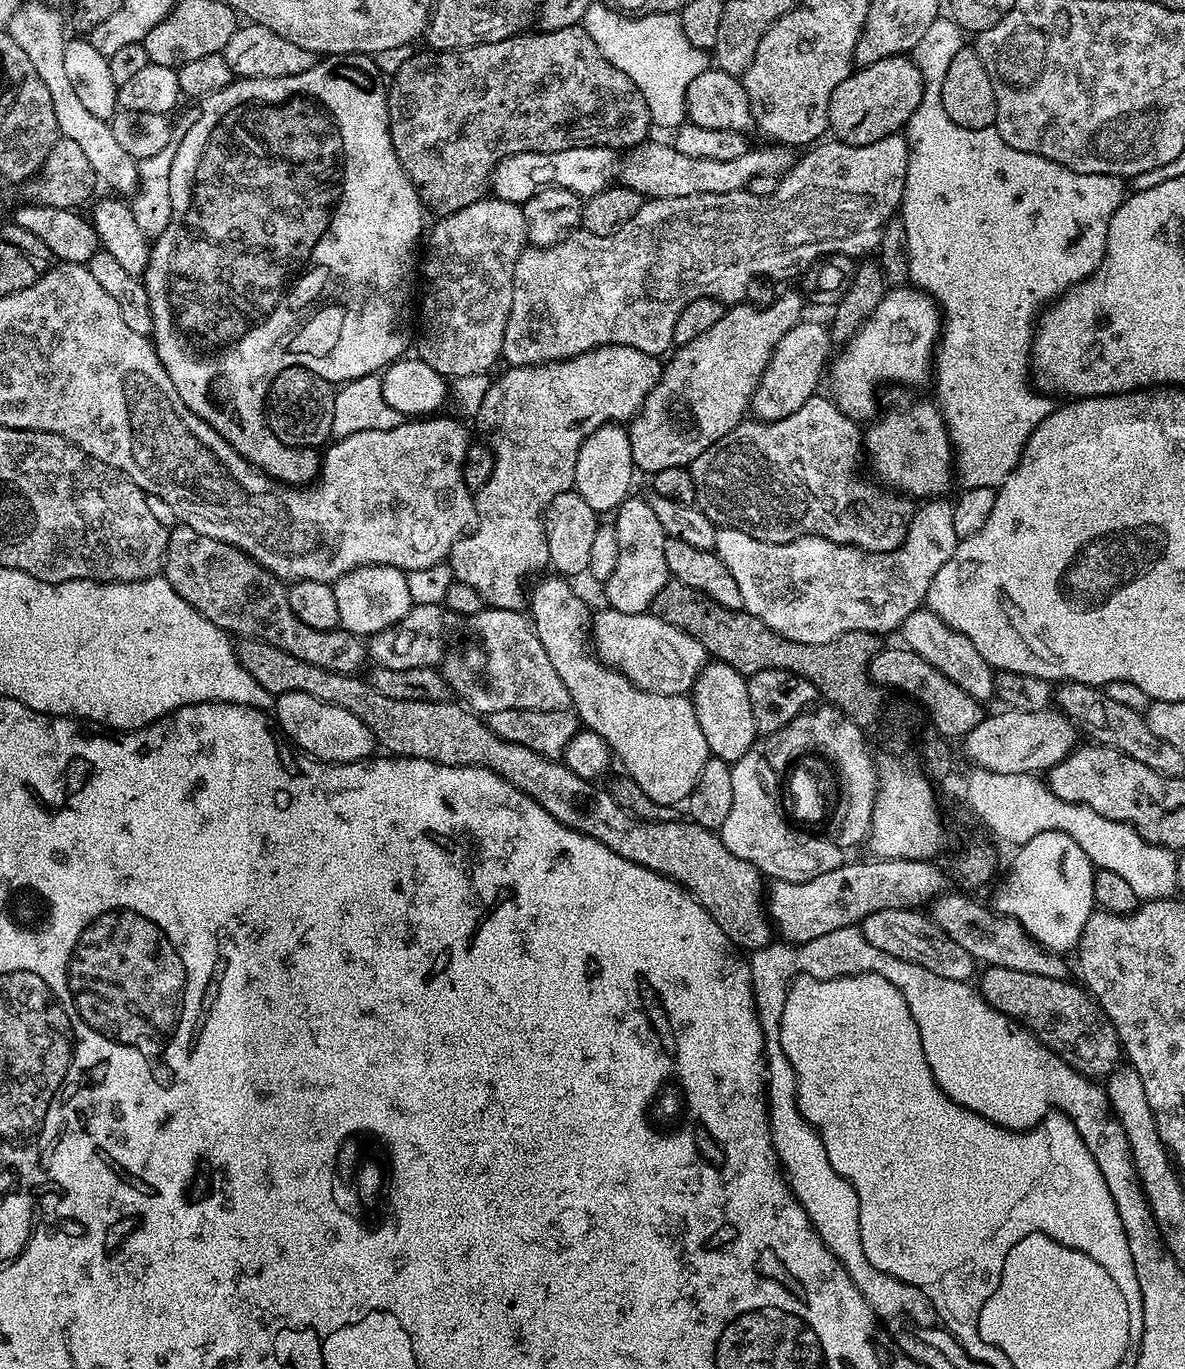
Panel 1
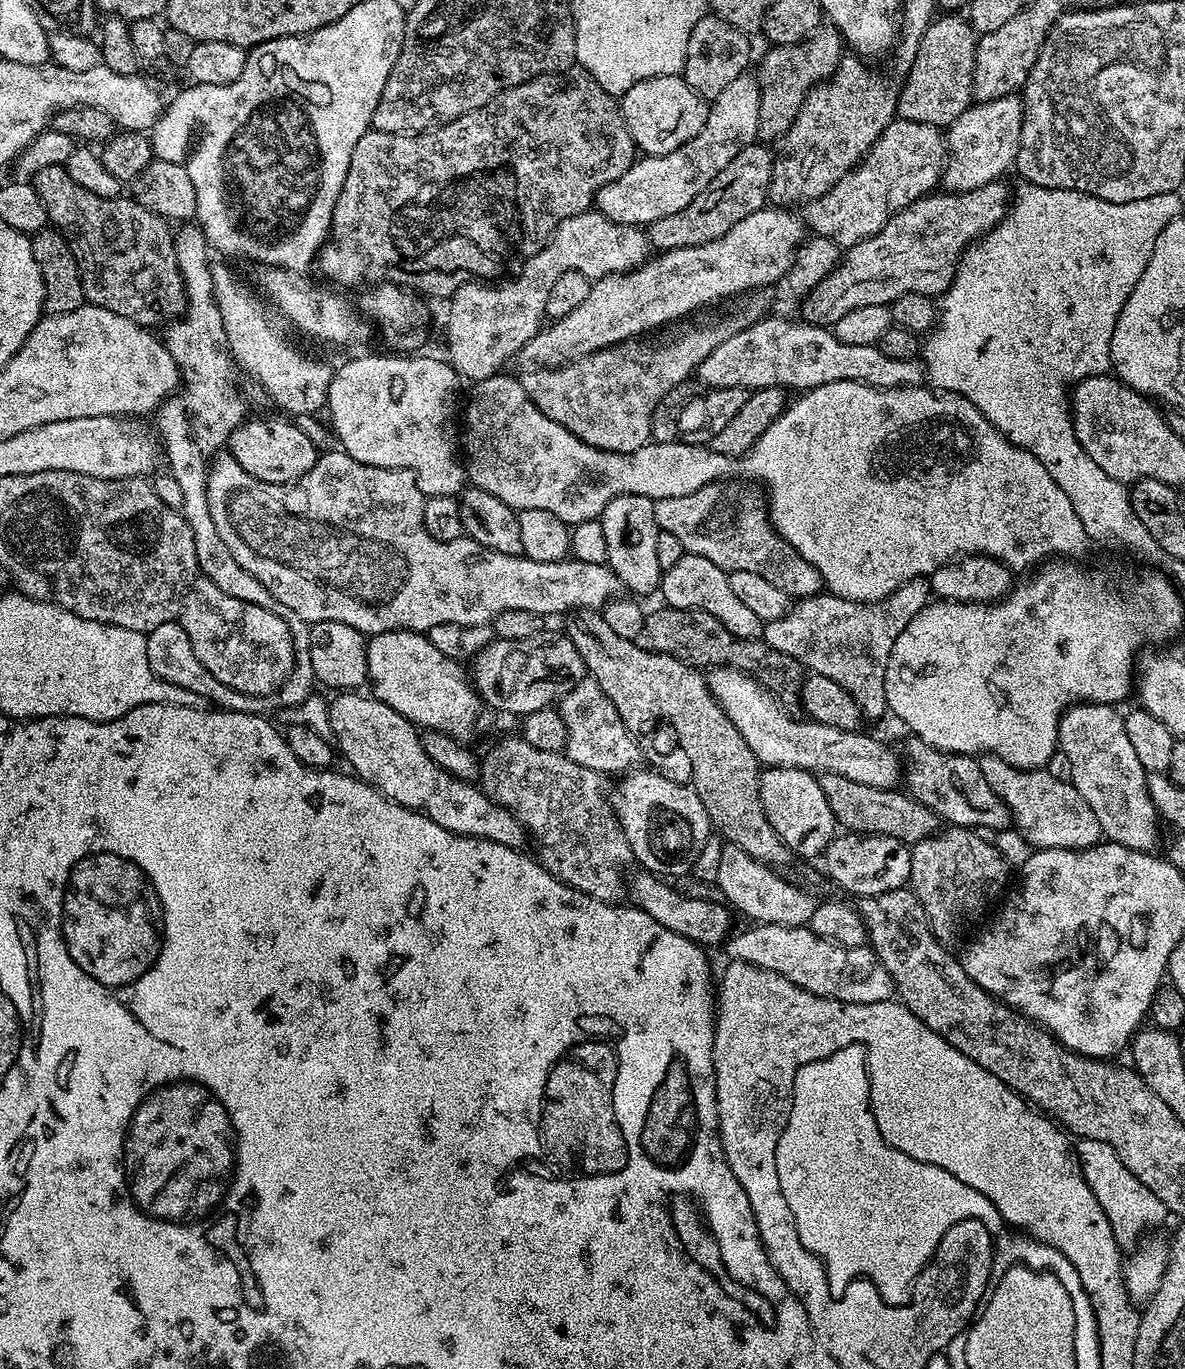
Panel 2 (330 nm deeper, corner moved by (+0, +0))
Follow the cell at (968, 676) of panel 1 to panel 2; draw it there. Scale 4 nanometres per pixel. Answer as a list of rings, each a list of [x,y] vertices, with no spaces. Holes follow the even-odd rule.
[[[991,754],[980,760],[984,783],[992,787],[1007,808],[1012,812],[1013,825],[1029,840],[1033,849],[1041,848],[1093,848],[1101,843],[1102,833],[1094,810],[1078,794],[1078,790],[1067,780],[1054,778],[1046,770],[1013,768],[1011,764]]]

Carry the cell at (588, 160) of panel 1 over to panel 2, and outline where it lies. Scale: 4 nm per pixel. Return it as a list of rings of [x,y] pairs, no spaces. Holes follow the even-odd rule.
[[[745,74],[734,78],[722,94],[711,101],[708,117],[702,130],[690,142],[678,146],[678,150],[670,150],[670,154],[661,156],[641,155],[614,182],[602,186],[594,201],[595,211],[602,213],[619,224],[635,224],[647,226],[658,218],[666,218],[666,214],[678,214],[734,158],[757,139],[760,131],[760,89],[751,75]]]

